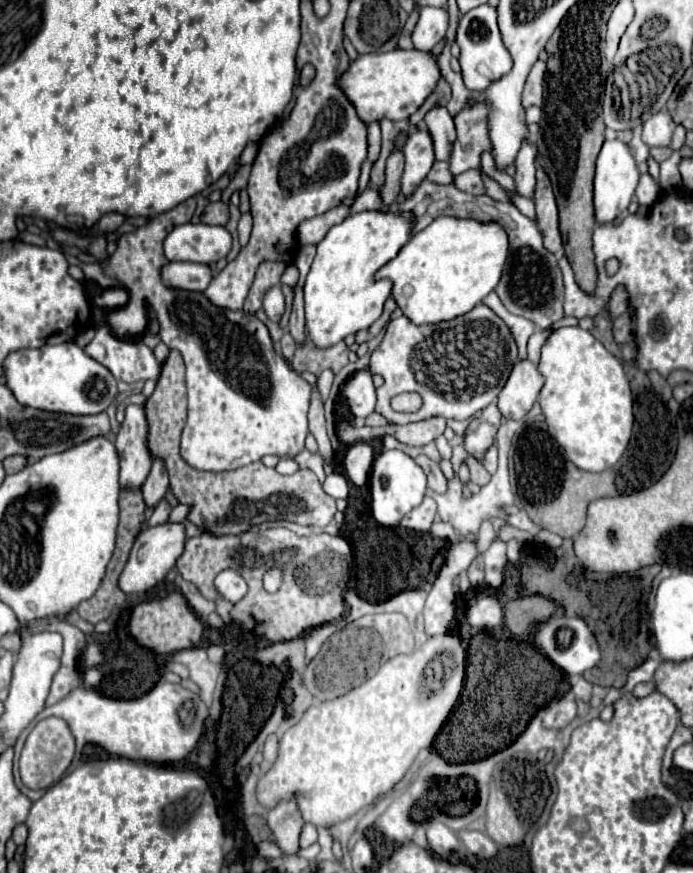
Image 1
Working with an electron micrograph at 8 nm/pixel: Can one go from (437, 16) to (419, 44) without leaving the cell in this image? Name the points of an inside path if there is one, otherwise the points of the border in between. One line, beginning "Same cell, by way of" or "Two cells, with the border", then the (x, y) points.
Same cell, by way of (426, 28)

